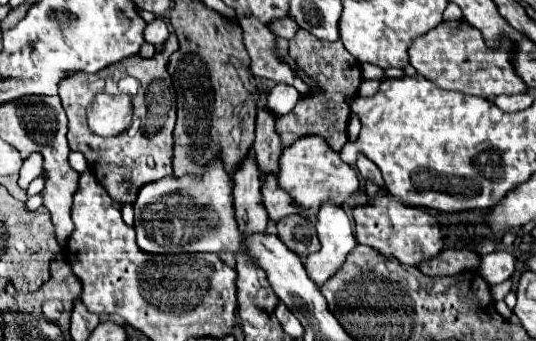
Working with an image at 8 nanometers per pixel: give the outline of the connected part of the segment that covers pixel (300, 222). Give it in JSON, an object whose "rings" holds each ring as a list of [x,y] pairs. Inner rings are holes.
{"rings":[[[287,215],[281,221],[277,221],[277,231],[279,239],[299,257],[307,257],[321,249],[315,225],[307,217]]]}

